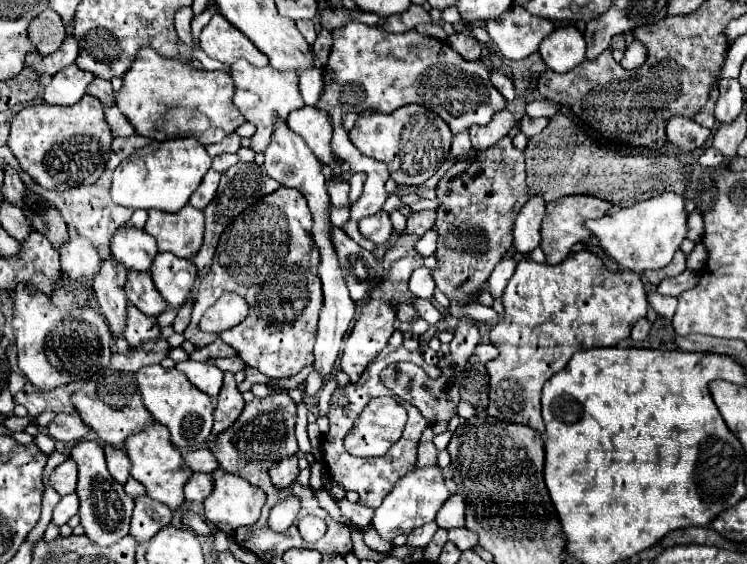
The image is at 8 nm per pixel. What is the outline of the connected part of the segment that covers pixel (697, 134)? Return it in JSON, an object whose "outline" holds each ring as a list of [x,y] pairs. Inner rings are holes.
{"outline":[[[671,118],[671,122],[667,122],[669,142],[683,152],[693,152],[695,148],[701,148],[709,140],[709,136],[711,130],[699,126],[695,120]]]}

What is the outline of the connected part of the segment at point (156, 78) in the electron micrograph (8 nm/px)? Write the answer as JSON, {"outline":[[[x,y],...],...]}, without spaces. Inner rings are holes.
{"outline":[[[139,50],[135,62],[131,64],[129,72],[123,76],[123,88],[115,94],[115,104],[119,106],[121,114],[133,124],[135,132],[145,136],[145,138],[151,138],[151,140],[165,140],[167,134],[163,132],[163,116],[173,110],[173,108],[197,108],[199,112],[203,112],[209,120],[211,120],[211,126],[197,134],[197,136],[187,136],[196,138],[201,144],[207,146],[213,144],[213,142],[219,142],[221,138],[225,138],[227,134],[235,132],[243,122],[243,114],[239,112],[239,108],[233,104],[233,94],[235,94],[235,86],[233,86],[233,78],[227,74],[227,72],[207,72],[207,70],[197,70],[185,62],[175,62],[175,60],[169,60],[169,58],[163,58],[159,54],[155,54],[155,50]]]}

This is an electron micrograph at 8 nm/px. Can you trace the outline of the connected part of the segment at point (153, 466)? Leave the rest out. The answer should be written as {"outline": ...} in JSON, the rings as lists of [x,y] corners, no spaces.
{"outline":[[[155,422],[153,426],[145,428],[143,432],[127,438],[125,448],[127,448],[127,456],[131,458],[131,464],[133,464],[131,476],[145,486],[147,496],[151,496],[157,502],[167,504],[173,512],[185,512],[183,488],[191,476],[191,470],[185,468],[181,452],[171,444],[167,428],[159,422]]]}

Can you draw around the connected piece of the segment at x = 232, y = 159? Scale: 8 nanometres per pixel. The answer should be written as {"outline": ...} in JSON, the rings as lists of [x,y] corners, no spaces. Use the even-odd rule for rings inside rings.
{"outline":[[[219,154],[219,156],[213,158],[213,168],[215,168],[217,172],[225,172],[227,168],[231,168],[231,166],[237,164],[237,162],[239,162],[237,154]]]}

